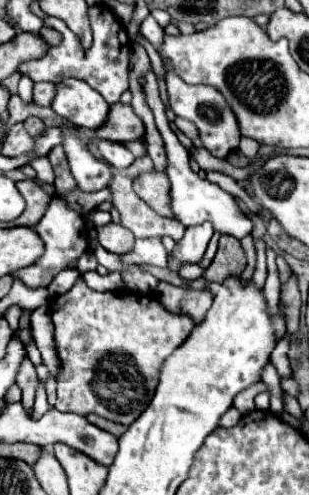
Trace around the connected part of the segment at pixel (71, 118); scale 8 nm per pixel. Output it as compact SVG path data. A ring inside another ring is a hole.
M66 78L56 84L56 96L52 100L52 110L66 118L70 124L80 128L100 128L108 116L108 104L96 90L78 78Z

